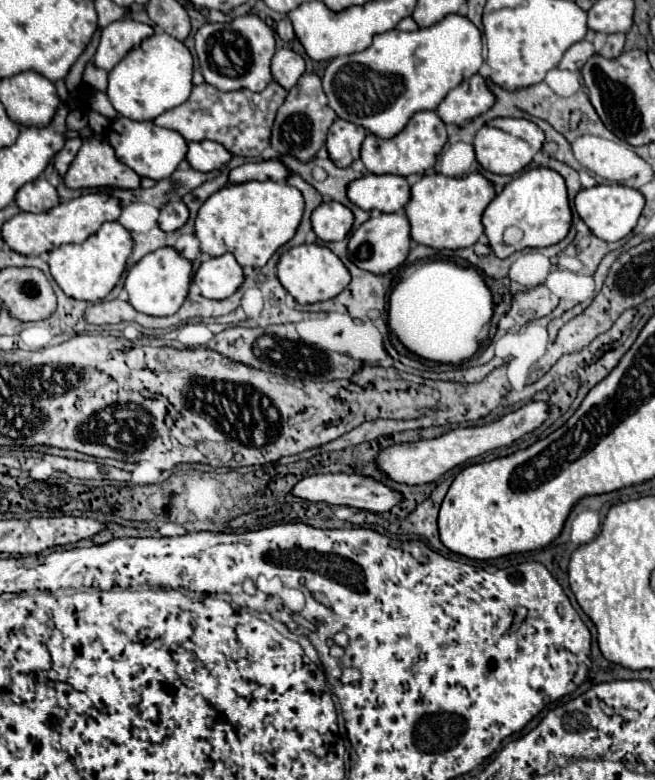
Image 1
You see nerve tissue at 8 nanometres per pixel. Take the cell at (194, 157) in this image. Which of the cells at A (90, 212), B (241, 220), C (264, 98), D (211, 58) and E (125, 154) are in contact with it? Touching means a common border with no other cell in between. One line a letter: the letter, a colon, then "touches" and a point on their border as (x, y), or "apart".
A: apart
B: apart
C: touches (216, 142)
D: apart
E: touches (187, 150)

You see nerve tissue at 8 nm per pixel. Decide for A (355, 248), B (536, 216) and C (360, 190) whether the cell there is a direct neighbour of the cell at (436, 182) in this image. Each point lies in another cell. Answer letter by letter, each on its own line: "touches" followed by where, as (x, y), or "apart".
A: touches (410, 225)
B: touches (482, 215)
C: touches (409, 200)

